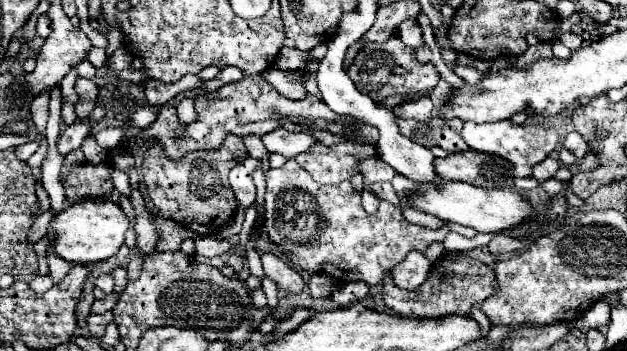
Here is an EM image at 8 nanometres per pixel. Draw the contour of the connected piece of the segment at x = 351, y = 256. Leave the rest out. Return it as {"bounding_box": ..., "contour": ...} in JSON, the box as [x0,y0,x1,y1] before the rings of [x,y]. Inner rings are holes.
{"bounding_box":[265,160,449,286],"contour":[[[287,160],[285,166],[271,170],[271,174],[265,174],[267,180],[267,192],[265,192],[265,210],[267,210],[267,232],[269,232],[269,240],[279,244],[281,248],[285,248],[291,256],[289,260],[305,270],[307,274],[315,274],[315,272],[325,272],[327,276],[333,276],[337,280],[365,280],[369,286],[377,286],[385,272],[391,270],[393,266],[397,266],[399,262],[405,260],[407,252],[411,250],[421,250],[425,252],[427,246],[431,242],[443,242],[445,234],[449,232],[447,226],[439,228],[439,230],[431,230],[431,228],[423,228],[423,226],[415,226],[409,224],[399,206],[393,206],[391,202],[381,200],[377,214],[367,214],[361,206],[361,194],[355,192],[355,188],[351,186],[349,180],[341,182],[339,186],[323,186],[315,180],[311,180],[311,176],[299,168],[299,164],[295,164],[295,160]]]}

